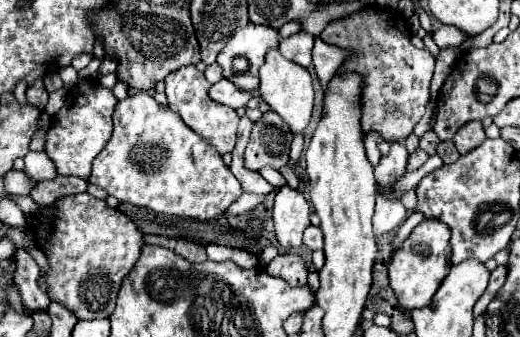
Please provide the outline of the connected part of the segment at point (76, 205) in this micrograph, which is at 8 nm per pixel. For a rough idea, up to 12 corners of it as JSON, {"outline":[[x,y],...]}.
{"outline":[[87,193],[57,203],[49,297],[105,319],[143,235]]}

